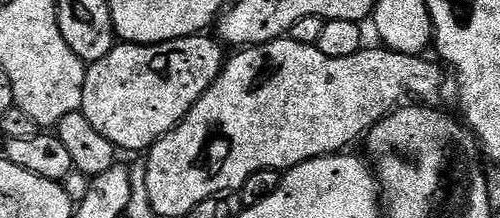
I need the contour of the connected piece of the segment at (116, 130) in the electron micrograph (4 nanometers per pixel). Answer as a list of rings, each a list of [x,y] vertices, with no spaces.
[[[199,34],[196,36],[185,36],[184,38],[176,38],[168,42],[160,42],[159,44],[128,44],[125,42],[115,43],[114,49],[107,56],[100,58],[96,63],[89,65],[86,69],[86,77],[84,78],[84,94],[82,95],[81,111],[88,118],[88,122],[92,124],[100,132],[104,134],[104,138],[108,138],[108,142],[114,144],[115,149],[126,152],[142,152],[145,153],[159,140],[164,134],[168,134],[179,122],[188,114],[188,110],[192,110],[192,106],[196,101],[205,94],[208,86],[212,86],[212,82],[222,72],[224,63],[223,45],[217,39],[211,38],[209,35]]]

